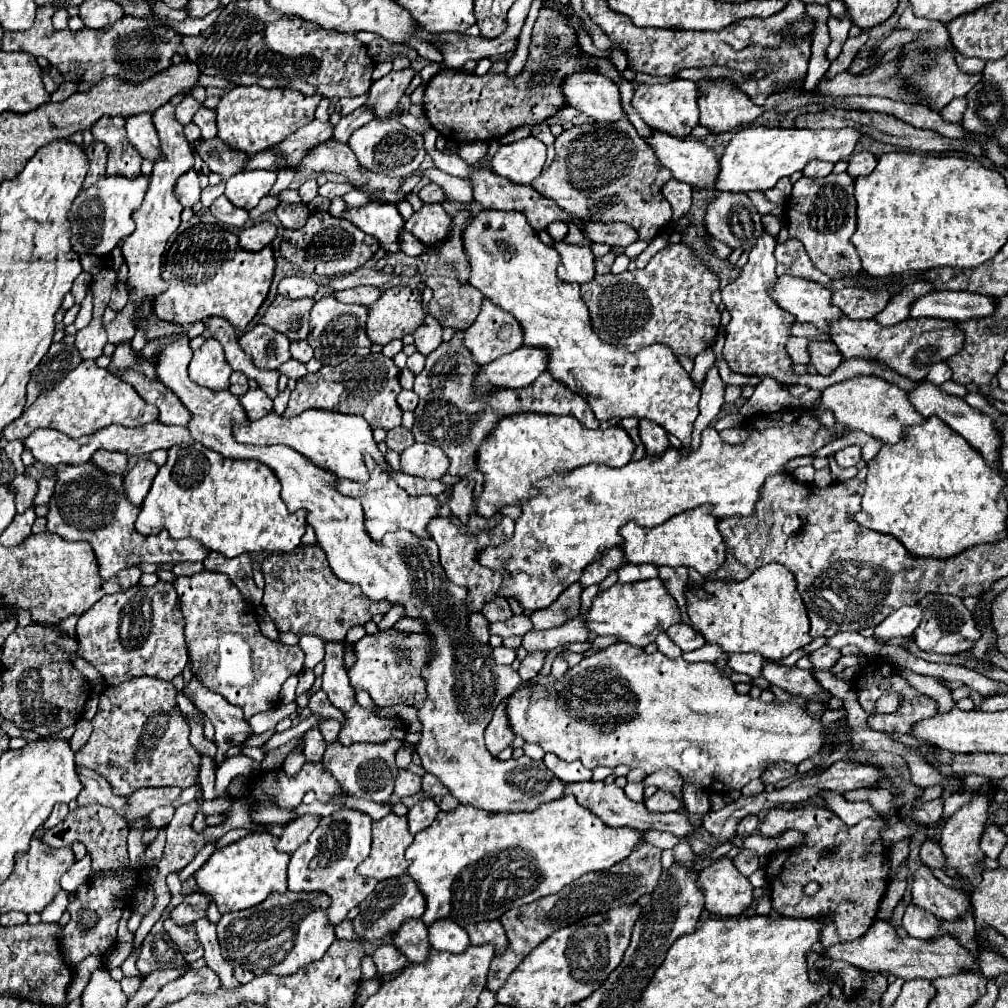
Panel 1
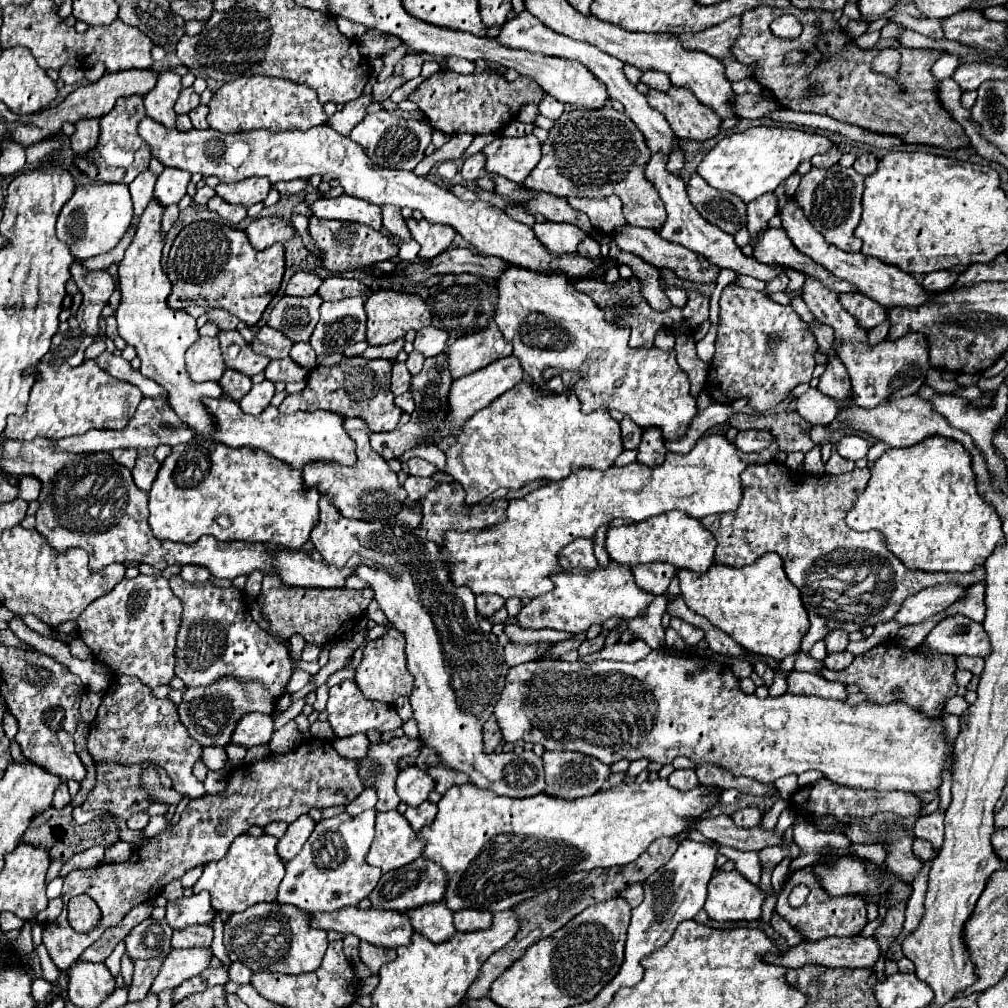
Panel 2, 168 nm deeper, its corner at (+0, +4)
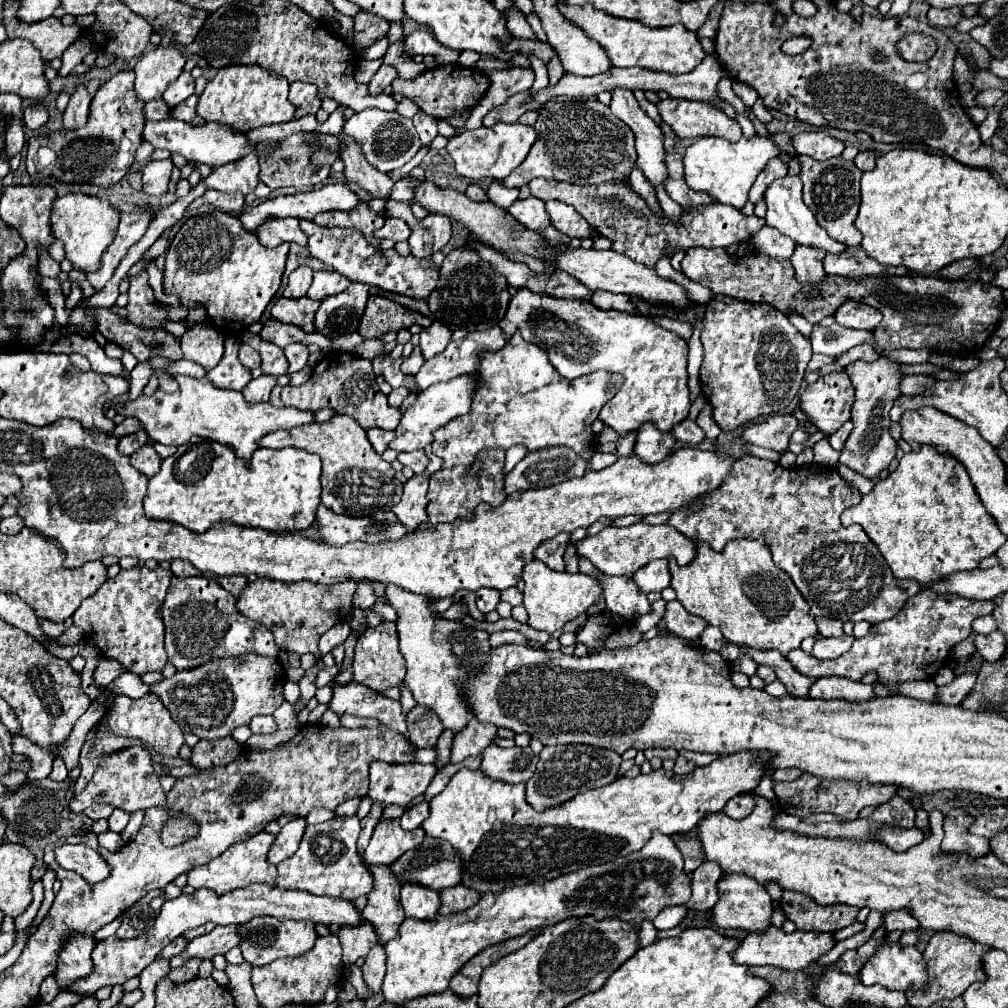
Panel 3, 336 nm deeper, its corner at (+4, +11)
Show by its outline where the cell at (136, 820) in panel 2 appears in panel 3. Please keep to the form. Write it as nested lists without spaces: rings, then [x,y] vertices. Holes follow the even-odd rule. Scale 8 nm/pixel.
[[[113,810],[107,820],[109,820],[109,830],[113,830],[113,832],[123,832],[123,828],[125,828],[127,822],[129,822],[129,814],[125,814],[123,810]]]

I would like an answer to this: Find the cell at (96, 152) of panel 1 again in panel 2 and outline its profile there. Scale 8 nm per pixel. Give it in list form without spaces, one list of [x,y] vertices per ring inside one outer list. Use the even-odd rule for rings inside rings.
[[[85,119],[75,125],[75,133],[71,135],[71,149],[77,157],[87,155],[91,149],[97,147],[99,141],[99,121]]]

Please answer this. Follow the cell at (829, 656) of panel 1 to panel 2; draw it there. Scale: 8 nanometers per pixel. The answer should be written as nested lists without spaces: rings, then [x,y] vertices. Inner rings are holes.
[[[833,631],[825,637],[825,643],[827,643],[827,653],[841,653],[845,651],[847,643],[849,643],[849,633],[845,631]]]

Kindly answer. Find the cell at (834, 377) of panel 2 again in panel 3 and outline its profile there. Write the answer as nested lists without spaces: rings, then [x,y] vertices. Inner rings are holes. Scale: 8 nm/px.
[[[833,372],[807,386],[799,396],[799,408],[807,414],[809,422],[829,438],[851,418],[853,396],[855,388],[849,376],[845,372]]]

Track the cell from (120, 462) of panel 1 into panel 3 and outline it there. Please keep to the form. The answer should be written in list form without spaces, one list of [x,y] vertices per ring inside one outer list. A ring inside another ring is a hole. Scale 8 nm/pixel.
[[[145,430],[133,432],[133,434],[129,434],[129,436],[125,436],[125,438],[119,440],[119,450],[121,450],[125,456],[131,456],[135,450],[139,450],[141,446],[145,446],[147,440],[149,440],[149,438],[147,438],[147,432],[145,432]]]

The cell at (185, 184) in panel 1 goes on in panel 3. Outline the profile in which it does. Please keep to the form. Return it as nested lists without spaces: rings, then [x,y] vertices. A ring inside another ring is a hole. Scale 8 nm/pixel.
[[[149,160],[143,168],[143,192],[151,196],[161,196],[167,192],[169,176],[171,176],[173,162],[167,160]]]

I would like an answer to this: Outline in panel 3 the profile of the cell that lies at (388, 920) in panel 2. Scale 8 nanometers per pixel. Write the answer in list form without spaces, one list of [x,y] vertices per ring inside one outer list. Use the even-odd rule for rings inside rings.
[[[253,884],[241,890],[233,890],[229,894],[213,894],[213,890],[201,888],[189,896],[181,894],[179,898],[167,900],[163,904],[161,914],[155,920],[155,926],[141,934],[137,940],[121,940],[117,936],[111,936],[107,940],[97,942],[91,960],[93,960],[93,972],[85,978],[79,978],[77,982],[69,984],[67,990],[77,992],[81,996],[91,996],[103,986],[117,986],[125,980],[139,976],[155,958],[157,954],[173,942],[177,936],[181,936],[185,930],[197,928],[205,922],[213,924],[243,924],[257,916],[275,916],[275,918],[291,918],[291,920],[311,920],[311,922],[323,922],[323,924],[357,924],[361,920],[361,912],[353,908],[351,902],[339,900],[339,898],[325,898],[325,896],[313,896],[309,892],[301,890],[285,890],[269,884]]]

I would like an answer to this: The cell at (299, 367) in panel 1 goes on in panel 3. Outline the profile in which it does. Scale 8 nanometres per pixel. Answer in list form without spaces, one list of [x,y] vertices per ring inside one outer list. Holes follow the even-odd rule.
[[[261,342],[257,350],[263,360],[261,362],[263,374],[271,374],[271,376],[287,374],[287,358],[279,346],[273,346],[271,342]]]

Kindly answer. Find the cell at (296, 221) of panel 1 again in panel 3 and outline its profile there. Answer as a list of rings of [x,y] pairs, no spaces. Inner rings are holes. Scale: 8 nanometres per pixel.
[[[301,220],[301,230],[309,238],[309,252],[325,262],[335,272],[343,274],[351,282],[361,282],[375,286],[383,292],[403,294],[415,300],[425,300],[435,290],[439,280],[439,266],[431,258],[415,258],[415,256],[399,256],[395,248],[381,250],[365,240],[359,230],[339,228],[339,226],[319,226],[311,220]]]

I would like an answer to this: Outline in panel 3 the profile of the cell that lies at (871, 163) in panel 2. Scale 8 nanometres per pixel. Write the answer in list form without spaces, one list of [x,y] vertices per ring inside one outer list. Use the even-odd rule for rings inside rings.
[[[859,152],[857,158],[855,158],[855,164],[859,166],[859,170],[867,172],[867,170],[873,170],[875,168],[875,152]]]

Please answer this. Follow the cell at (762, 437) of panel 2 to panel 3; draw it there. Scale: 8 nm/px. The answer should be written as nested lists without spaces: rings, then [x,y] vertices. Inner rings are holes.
[[[793,414],[773,416],[761,424],[747,426],[743,430],[743,440],[747,440],[749,444],[755,444],[755,446],[785,452],[795,428],[797,428],[797,418]]]

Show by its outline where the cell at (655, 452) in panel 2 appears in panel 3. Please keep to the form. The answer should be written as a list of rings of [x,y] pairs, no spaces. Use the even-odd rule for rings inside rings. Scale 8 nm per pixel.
[[[645,424],[641,426],[641,430],[637,432],[637,444],[635,444],[635,456],[639,456],[641,460],[649,462],[649,464],[657,464],[661,460],[665,460],[673,446],[675,446],[675,436],[669,432],[659,432],[657,426],[653,424]]]

